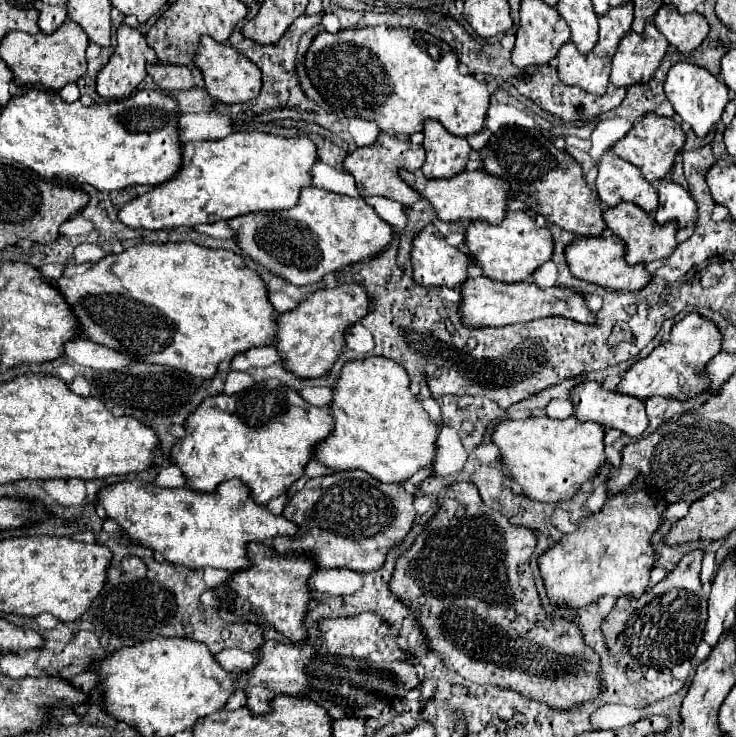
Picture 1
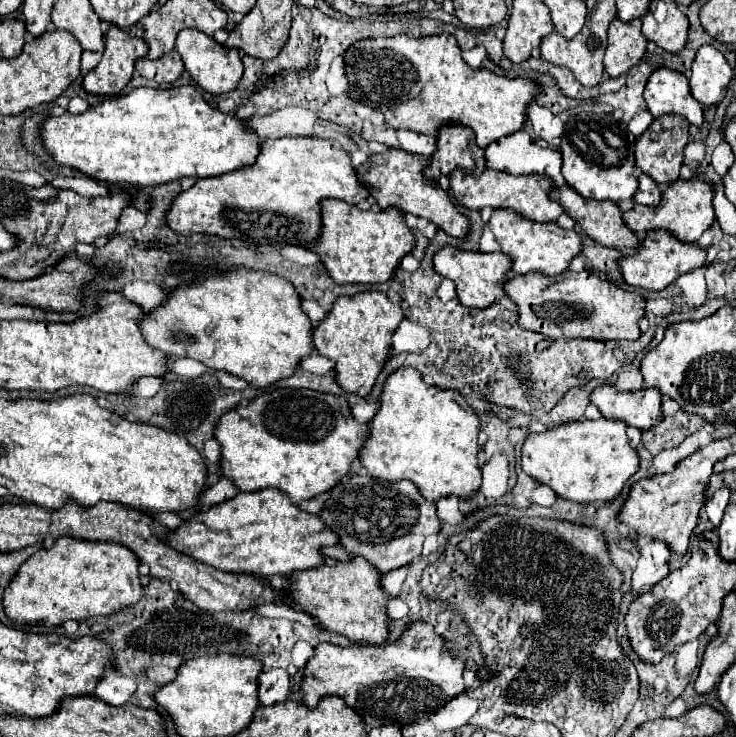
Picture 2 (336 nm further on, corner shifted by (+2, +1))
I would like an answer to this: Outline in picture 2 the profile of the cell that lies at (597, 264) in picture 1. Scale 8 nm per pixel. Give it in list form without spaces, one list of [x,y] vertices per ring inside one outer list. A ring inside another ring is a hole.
[[[659,229],[659,231],[649,231],[645,235],[645,239],[641,241],[639,251],[635,255],[623,255],[619,259],[619,269],[621,269],[621,275],[627,285],[649,289],[649,291],[661,291],[679,275],[703,267],[705,257],[707,257],[707,253],[701,247],[697,247],[695,243],[681,243],[669,231]]]

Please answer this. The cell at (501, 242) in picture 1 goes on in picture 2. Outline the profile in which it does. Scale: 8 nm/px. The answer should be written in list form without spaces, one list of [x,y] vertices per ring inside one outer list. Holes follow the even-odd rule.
[[[495,209],[491,219],[489,219],[489,229],[493,231],[495,235],[495,241],[501,245],[501,251],[505,255],[511,257],[513,261],[513,271],[517,275],[527,275],[527,273],[537,273],[541,271],[543,275],[559,275],[565,271],[565,267],[571,263],[571,259],[581,251],[583,243],[581,243],[581,237],[577,231],[567,231],[567,229],[561,229],[557,223],[535,223],[535,221],[527,221],[523,217],[519,217],[517,213],[513,213],[511,209]]]

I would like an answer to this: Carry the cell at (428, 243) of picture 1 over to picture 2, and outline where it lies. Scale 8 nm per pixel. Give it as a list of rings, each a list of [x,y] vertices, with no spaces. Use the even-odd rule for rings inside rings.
[[[445,245],[433,255],[433,269],[441,275],[451,279],[457,285],[457,299],[465,307],[489,307],[497,297],[503,297],[505,285],[505,271],[511,269],[511,259],[497,253],[479,253],[479,251],[461,251],[455,247]]]

